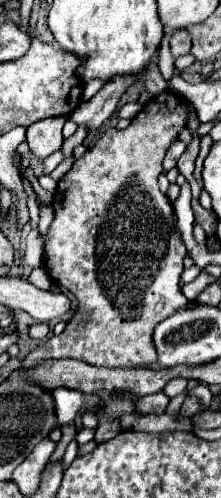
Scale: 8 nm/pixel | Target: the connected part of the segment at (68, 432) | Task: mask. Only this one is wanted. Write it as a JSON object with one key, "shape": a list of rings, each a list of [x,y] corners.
{"shape":[[[65,426],[65,428],[61,428],[61,432],[62,432],[62,437],[58,442],[55,451],[51,455],[49,463],[53,463],[62,459],[68,444],[72,440],[74,440],[75,434],[77,434],[77,432],[75,432],[75,426]]]}

